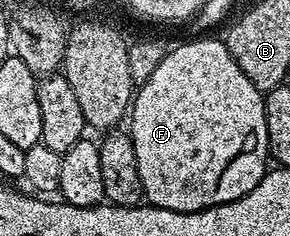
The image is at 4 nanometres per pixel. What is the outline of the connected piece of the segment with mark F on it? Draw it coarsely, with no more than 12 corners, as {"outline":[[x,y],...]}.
{"outline":[[220,40],[165,51],[130,105],[153,208],[269,171],[264,97]]}

